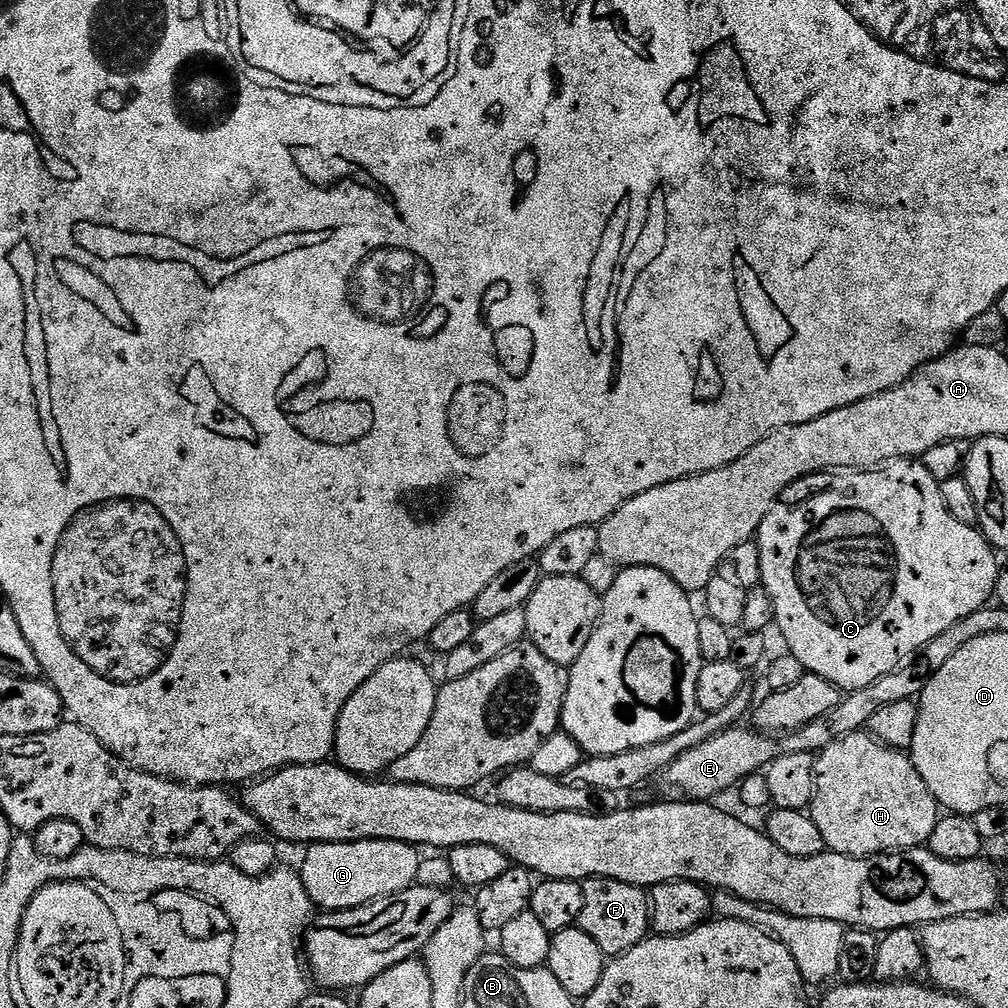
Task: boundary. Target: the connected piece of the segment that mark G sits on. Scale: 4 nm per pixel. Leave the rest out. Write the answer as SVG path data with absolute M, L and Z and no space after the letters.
M359 840L345 844L313 844L307 849L304 865L298 868L306 894L317 909L338 912L346 908L357 908L374 902L383 896L398 894L416 884L416 875L422 856L413 845L393 840Z

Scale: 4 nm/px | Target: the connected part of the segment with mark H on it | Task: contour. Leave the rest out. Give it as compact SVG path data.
M861 730L826 746L816 756L816 789L810 805L812 821L822 830L827 851L847 856L878 856L927 845L942 809L926 790L911 755L886 746Z

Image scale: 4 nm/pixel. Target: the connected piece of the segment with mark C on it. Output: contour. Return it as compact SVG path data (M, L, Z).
M916 458L906 460L889 460L883 466L871 470L852 470L837 482L833 488L812 496L809 500L800 500L797 504L784 504L777 502L766 514L759 532L754 537L754 545L760 551L760 580L759 583L770 594L770 602L774 602L776 615L775 627L780 628L784 640L788 643L787 651L798 662L802 662L805 673L826 678L826 682L834 682L845 693L856 692L862 686L870 686L882 674L894 670L898 662L917 655L926 642L938 638L958 618L966 618L966 614L974 614L974 610L985 607L993 599L996 591L996 579L1000 573L1001 565L996 564L997 549L988 543L979 527L958 522L950 510L946 510L946 502L942 502L940 481L926 470L923 462Z

